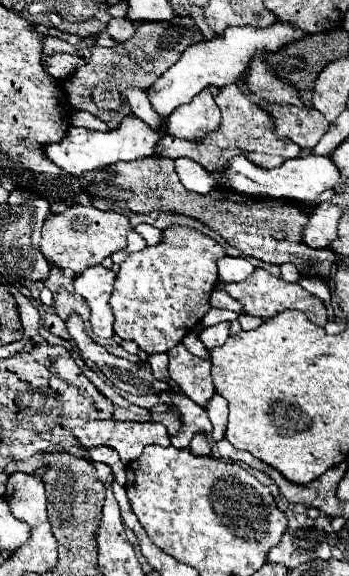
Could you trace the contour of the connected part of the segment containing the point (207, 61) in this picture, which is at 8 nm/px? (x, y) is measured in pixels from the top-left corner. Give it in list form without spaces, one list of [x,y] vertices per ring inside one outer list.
[[[274,23],[266,29],[258,27],[230,27],[226,29],[224,37],[216,37],[212,41],[202,41],[198,45],[192,45],[182,53],[182,57],[152,85],[149,89],[150,103],[154,111],[166,119],[178,105],[190,103],[194,95],[198,95],[202,89],[214,85],[214,87],[224,87],[230,83],[236,83],[242,69],[246,69],[250,57],[258,49],[270,49],[278,51],[280,47],[304,39],[306,33],[284,23]]]

